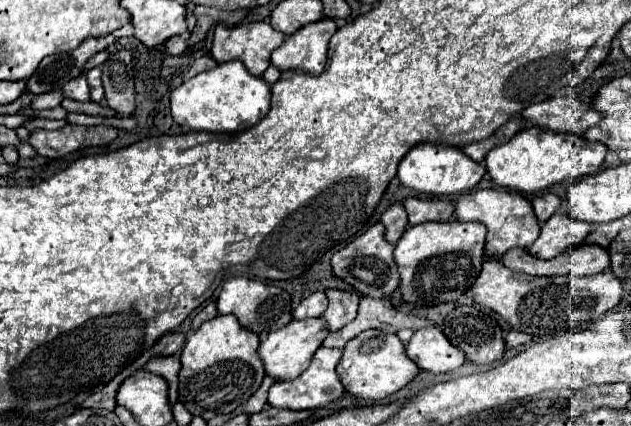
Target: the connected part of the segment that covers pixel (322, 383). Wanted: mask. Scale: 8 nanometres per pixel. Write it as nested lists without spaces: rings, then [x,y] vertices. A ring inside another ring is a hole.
[[[320,346],[312,358],[312,364],[294,380],[282,380],[282,382],[274,382],[270,392],[268,392],[268,404],[276,406],[276,408],[290,408],[290,410],[306,410],[306,408],[322,408],[326,404],[330,404],[332,400],[340,398],[344,388],[342,382],[336,374],[336,364],[342,358],[342,350],[340,348],[326,348]]]

